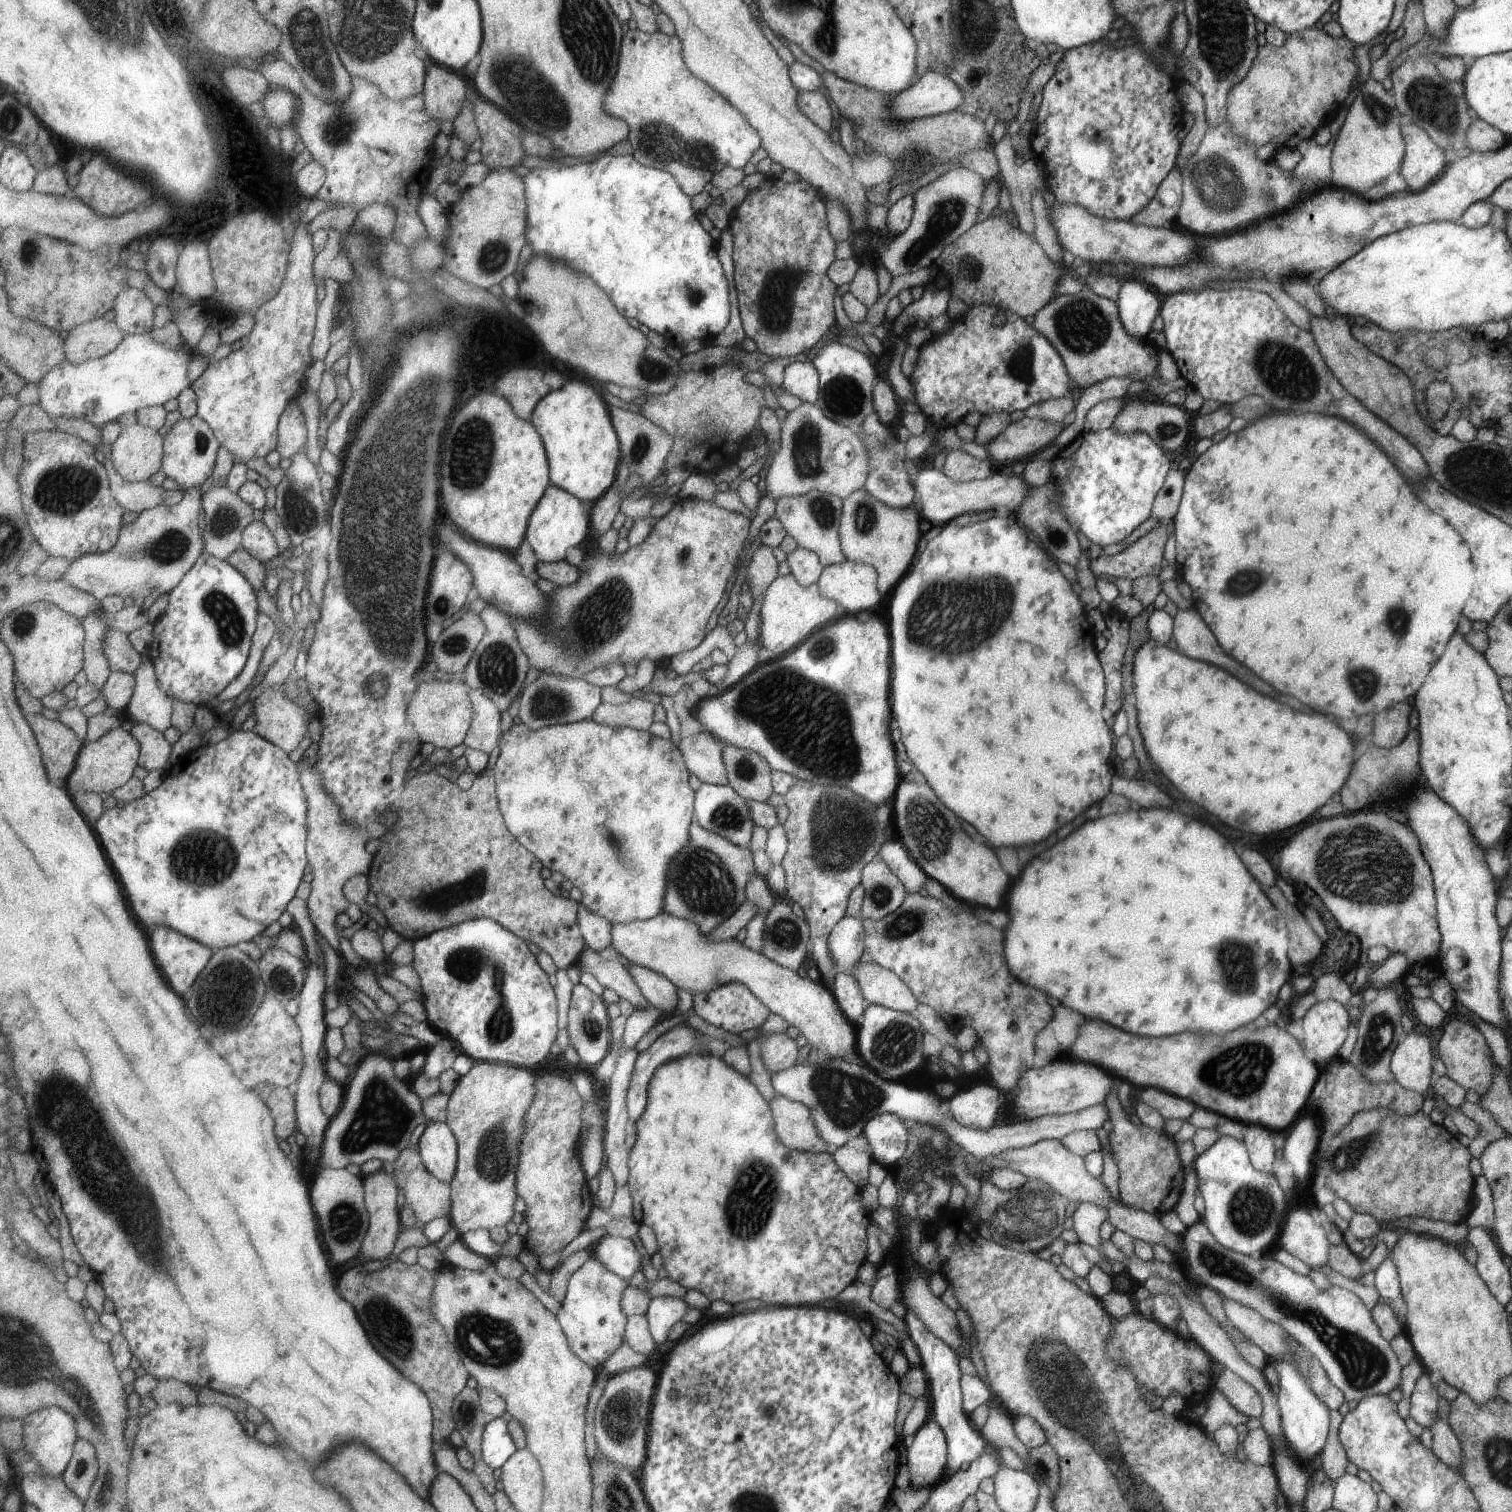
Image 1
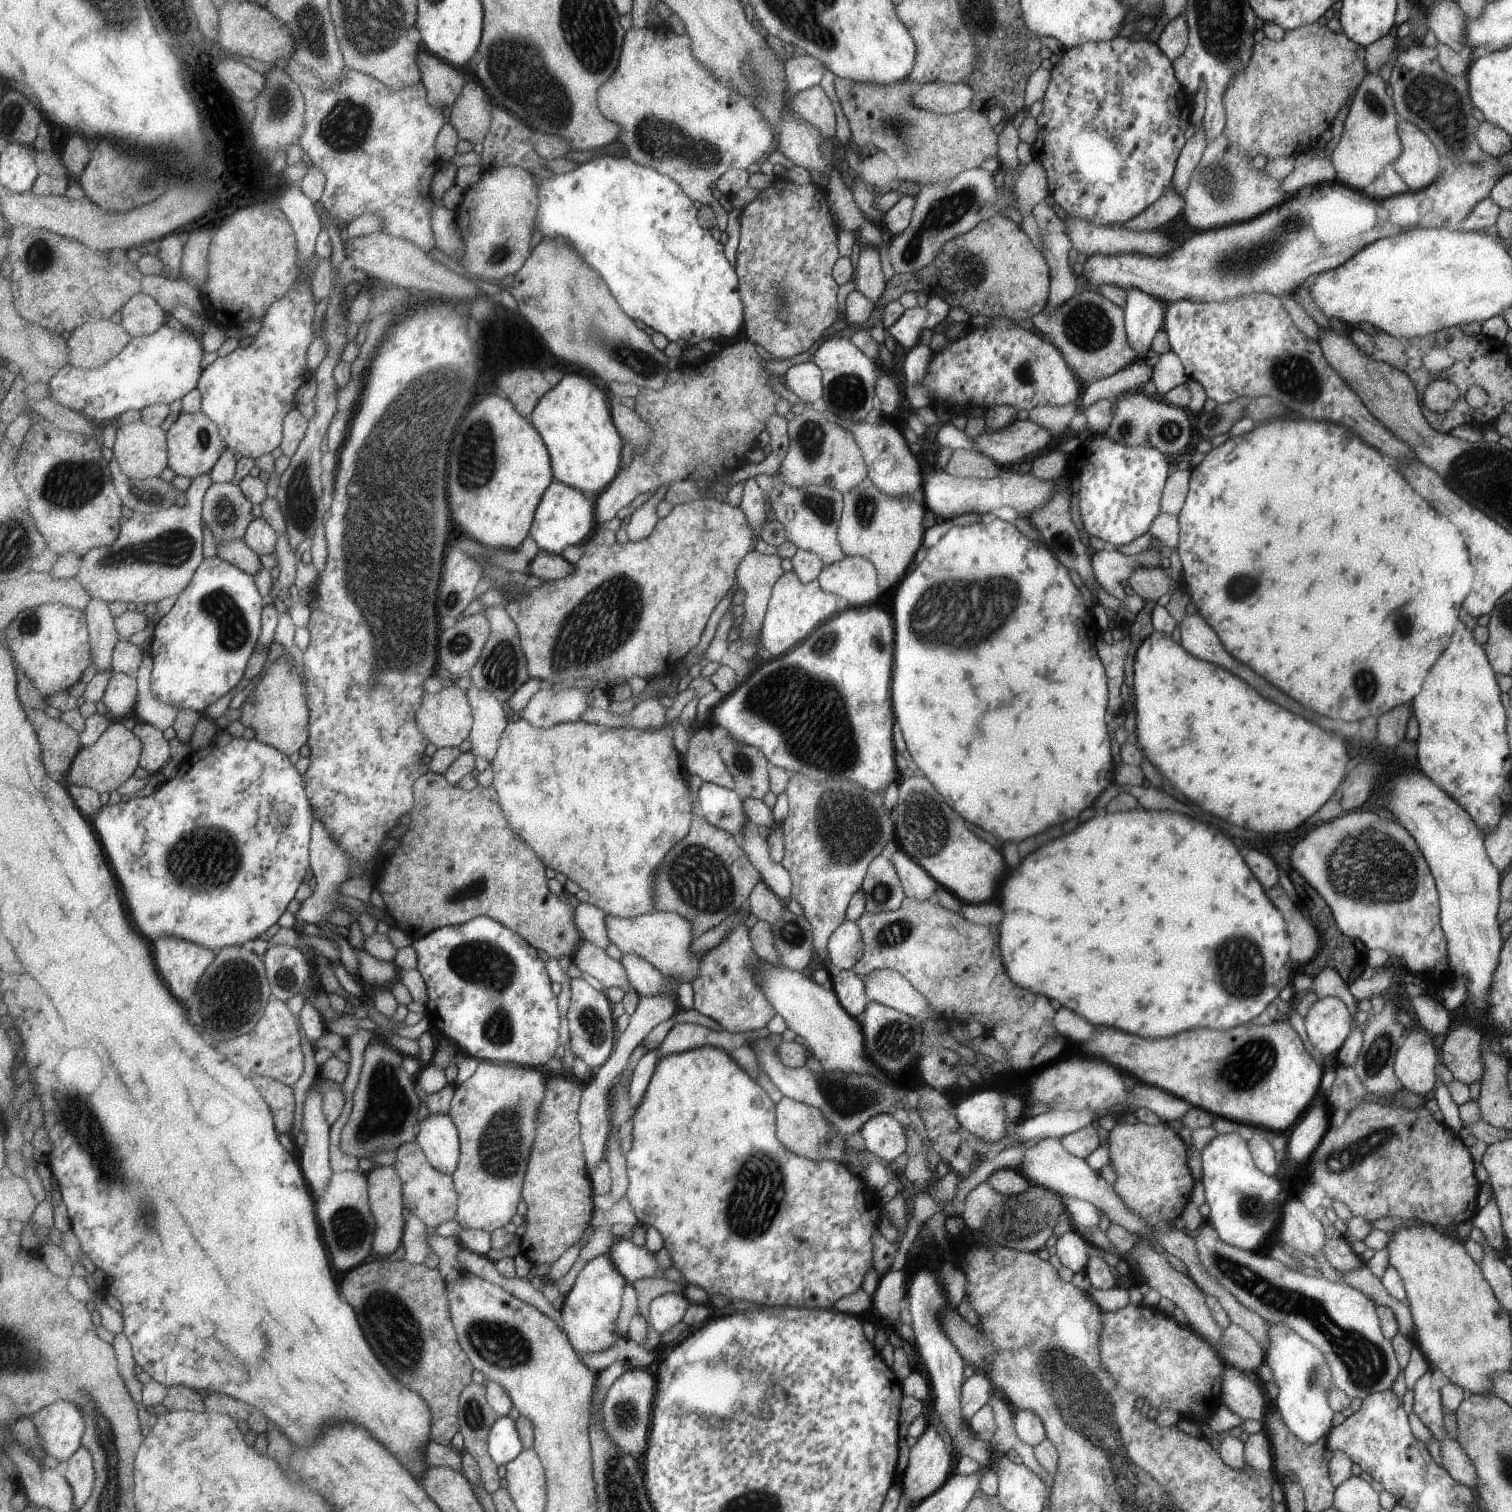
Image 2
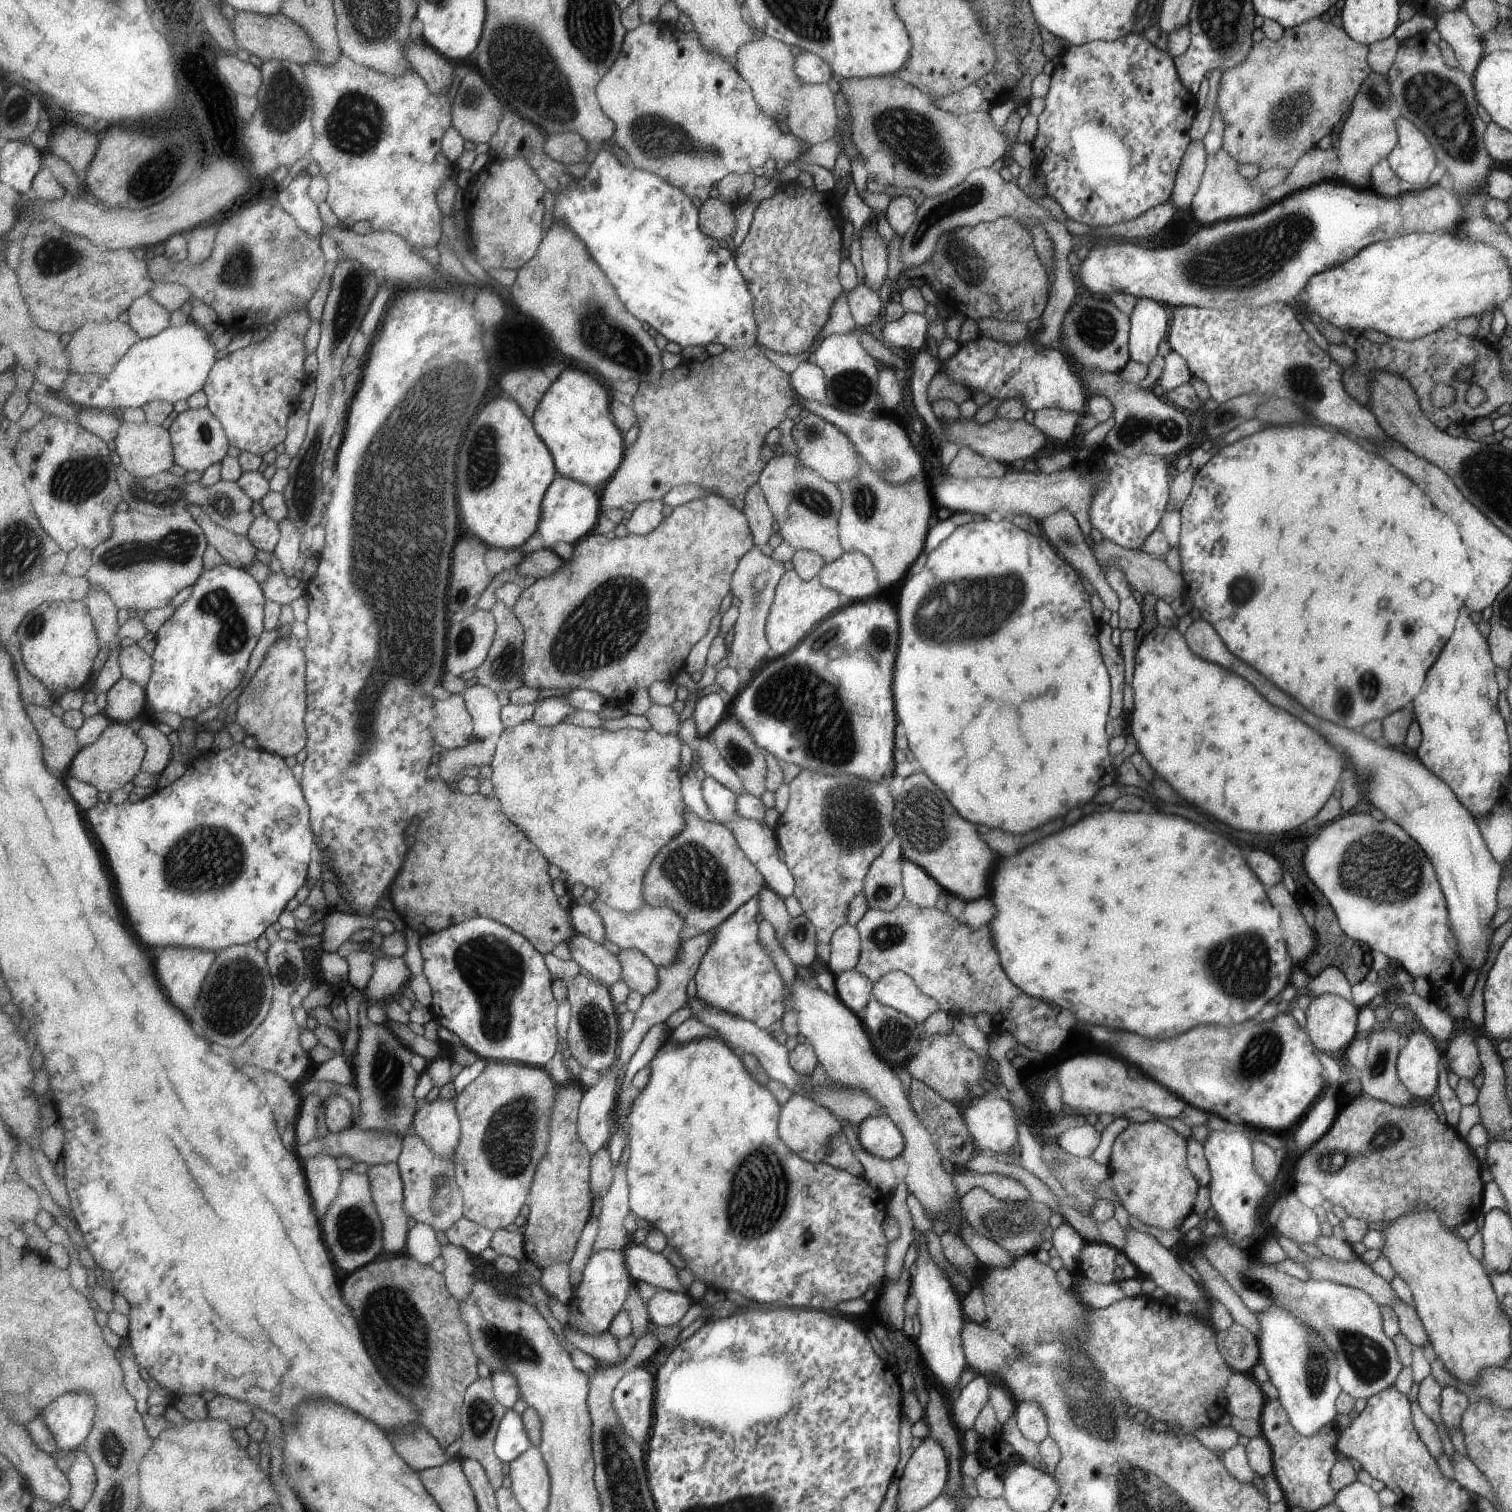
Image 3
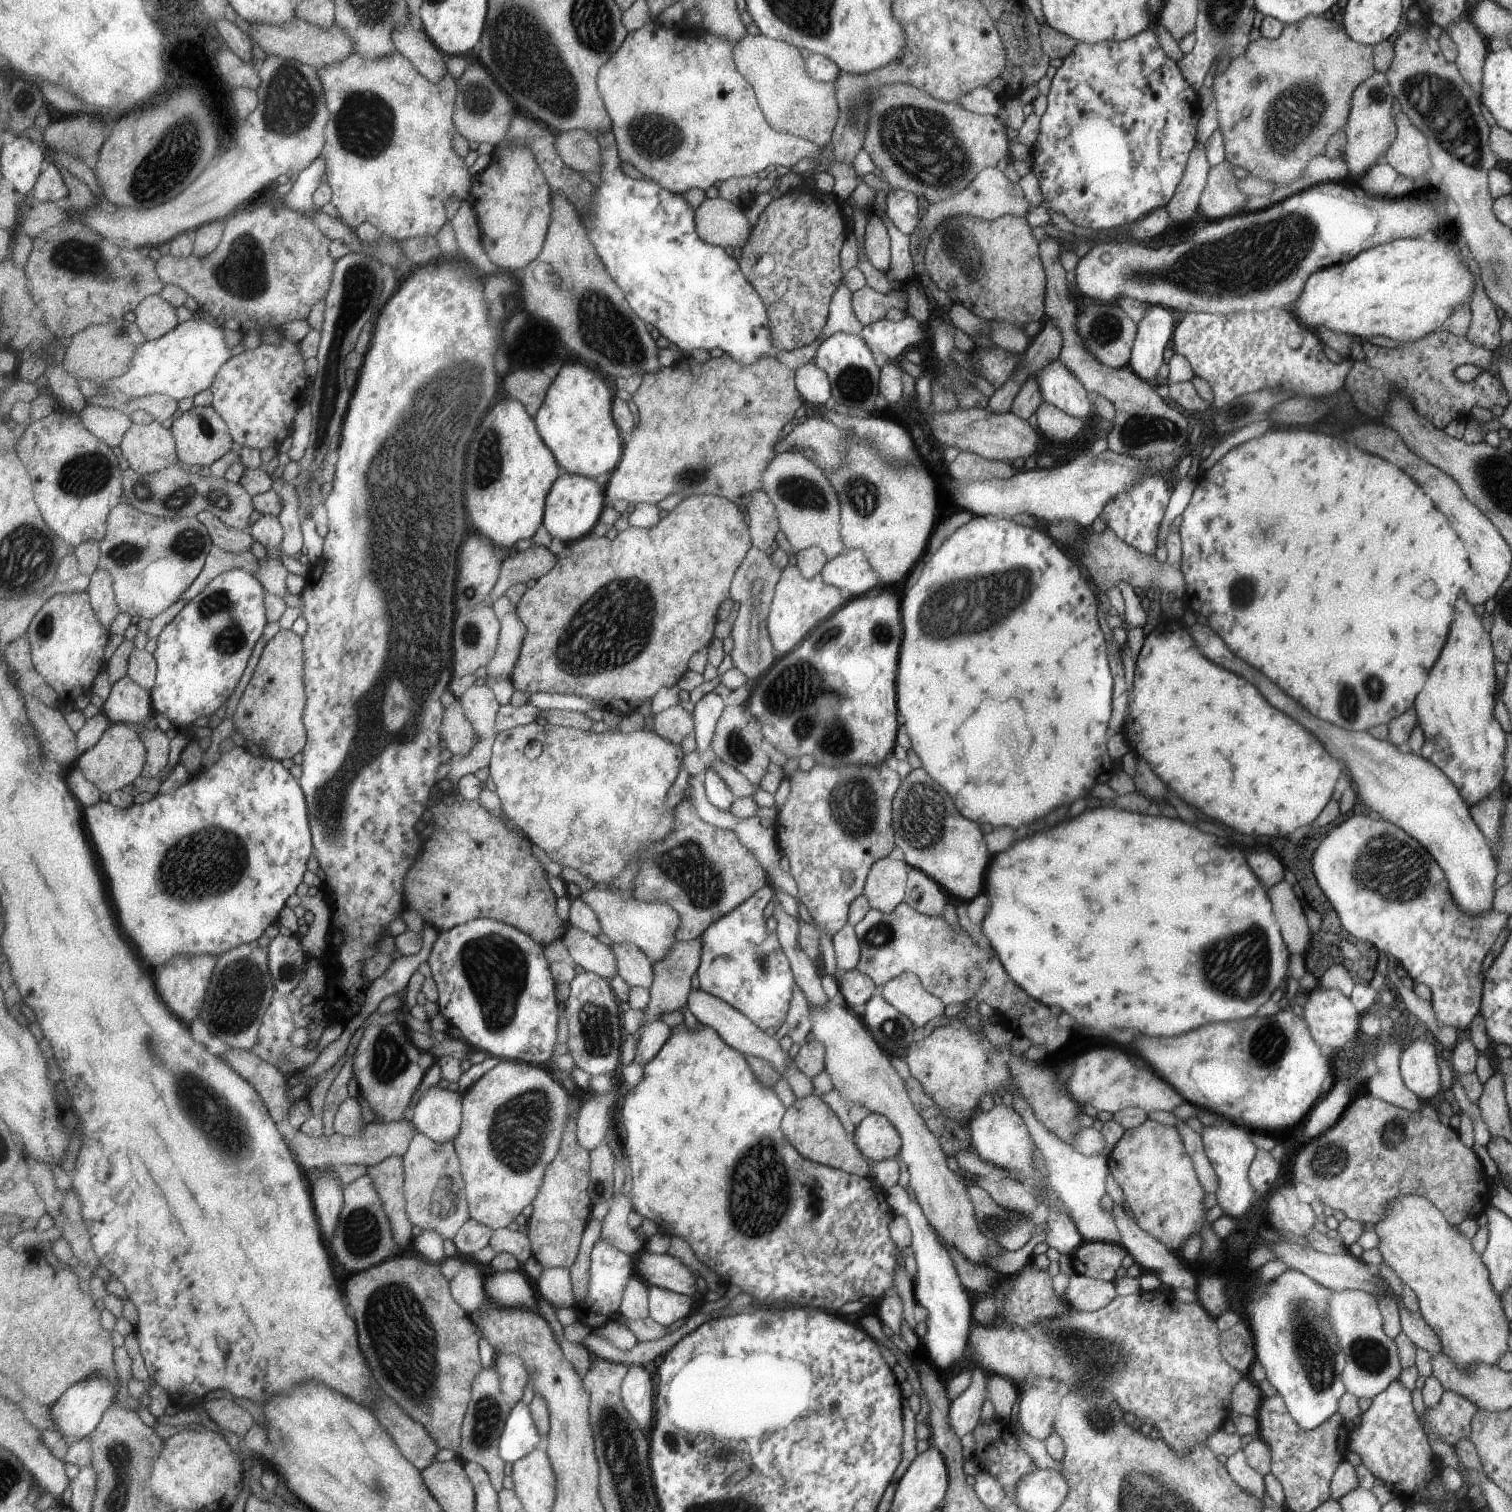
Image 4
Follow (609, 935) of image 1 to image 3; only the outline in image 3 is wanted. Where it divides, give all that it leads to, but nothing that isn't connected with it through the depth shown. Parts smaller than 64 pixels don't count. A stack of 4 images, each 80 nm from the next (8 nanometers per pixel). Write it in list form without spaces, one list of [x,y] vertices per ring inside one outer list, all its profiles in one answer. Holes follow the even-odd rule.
[[[576,901],[570,908],[570,914],[577,933],[586,934],[598,943],[607,939],[603,917],[591,903]]]

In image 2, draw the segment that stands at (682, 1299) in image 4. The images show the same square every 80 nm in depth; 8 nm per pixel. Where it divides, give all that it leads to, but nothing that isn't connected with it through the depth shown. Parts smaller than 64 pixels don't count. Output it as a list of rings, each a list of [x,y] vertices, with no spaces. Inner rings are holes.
[[[665,1293],[650,1304],[647,1314],[650,1323],[661,1333],[667,1332],[685,1318],[691,1302],[681,1293]]]

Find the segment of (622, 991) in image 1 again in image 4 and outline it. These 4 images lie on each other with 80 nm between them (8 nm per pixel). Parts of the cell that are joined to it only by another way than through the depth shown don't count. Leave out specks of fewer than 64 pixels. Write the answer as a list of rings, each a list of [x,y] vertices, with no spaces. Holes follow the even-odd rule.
[[[570,925],[561,942],[567,948],[570,959],[585,971],[596,972],[609,981],[618,974],[618,960],[613,949],[599,942],[595,935]]]

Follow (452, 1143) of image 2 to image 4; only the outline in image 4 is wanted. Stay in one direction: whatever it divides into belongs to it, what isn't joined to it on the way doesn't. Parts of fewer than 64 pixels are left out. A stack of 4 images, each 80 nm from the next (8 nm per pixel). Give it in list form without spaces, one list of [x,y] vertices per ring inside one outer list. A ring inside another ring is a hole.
[[[434,1085],[424,1090],[413,1111],[411,1120],[416,1124],[417,1132],[425,1133],[440,1143],[453,1141],[463,1122],[464,1095]]]

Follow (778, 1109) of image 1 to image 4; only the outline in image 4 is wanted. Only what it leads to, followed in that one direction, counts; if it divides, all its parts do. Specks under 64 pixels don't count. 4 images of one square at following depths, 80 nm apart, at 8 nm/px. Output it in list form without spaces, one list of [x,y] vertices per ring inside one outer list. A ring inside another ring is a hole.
[[[815,1094],[795,1099],[785,1111],[781,1130],[792,1146],[806,1159],[852,1175],[869,1176],[870,1168],[853,1142],[852,1135],[845,1132],[835,1113]]]

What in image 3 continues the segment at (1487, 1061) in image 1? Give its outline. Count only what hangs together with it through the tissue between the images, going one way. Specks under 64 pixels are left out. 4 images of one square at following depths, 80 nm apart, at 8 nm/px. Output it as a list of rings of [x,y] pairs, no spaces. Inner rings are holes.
[[[1455,1034],[1450,1038],[1449,1046],[1445,1050],[1448,1070],[1454,1072],[1459,1078],[1473,1079],[1475,1072],[1479,1070],[1479,1059],[1474,1038],[1469,1034]]]

